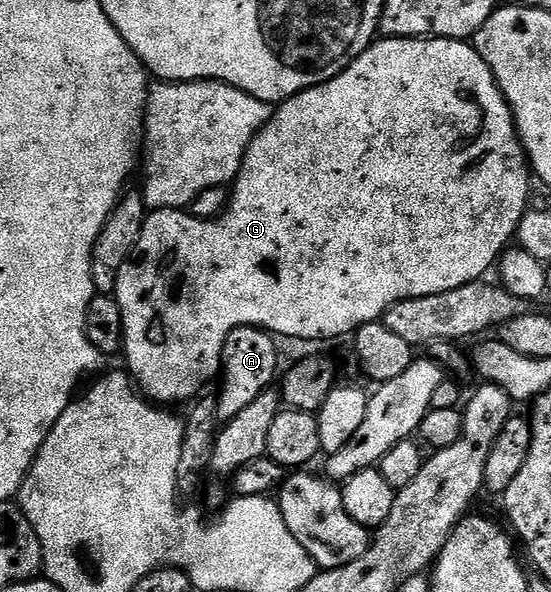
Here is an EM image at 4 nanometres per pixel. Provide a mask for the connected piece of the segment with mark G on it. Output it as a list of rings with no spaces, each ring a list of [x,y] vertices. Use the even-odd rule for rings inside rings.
[[[377,38],[345,71],[338,73],[338,77],[334,77],[322,85],[311,87],[294,97],[284,100],[273,110],[268,124],[256,134],[254,141],[250,141],[250,145],[246,149],[246,157],[242,161],[242,169],[236,174],[235,180],[231,184],[227,206],[216,218],[199,219],[198,216],[194,216],[184,209],[178,211],[162,209],[161,211],[151,212],[144,218],[142,237],[138,237],[138,245],[134,245],[132,255],[126,261],[126,265],[122,265],[122,273],[118,273],[118,285],[114,292],[116,304],[120,307],[122,356],[124,355],[125,361],[128,362],[128,367],[126,366],[127,374],[134,380],[135,386],[153,404],[172,405],[168,403],[184,402],[184,404],[187,404],[189,401],[195,400],[205,390],[203,387],[211,379],[213,382],[219,376],[222,349],[226,345],[226,337],[235,327],[258,327],[273,336],[281,337],[280,335],[285,335],[288,339],[336,339],[339,335],[351,336],[359,327],[364,327],[368,323],[383,320],[384,314],[398,301],[406,301],[414,297],[430,297],[434,293],[450,293],[450,289],[458,289],[467,283],[483,280],[487,276],[484,274],[491,267],[493,270],[497,266],[500,256],[504,254],[506,248],[513,242],[516,226],[522,221],[525,211],[530,206],[528,175],[530,179],[530,164],[528,156],[524,154],[524,144],[520,142],[520,137],[516,130],[516,120],[512,118],[512,110],[509,109],[508,102],[505,101],[504,94],[501,93],[500,86],[498,86],[496,78],[492,75],[492,70],[488,68],[486,61],[478,54],[471,42],[459,39]]]

